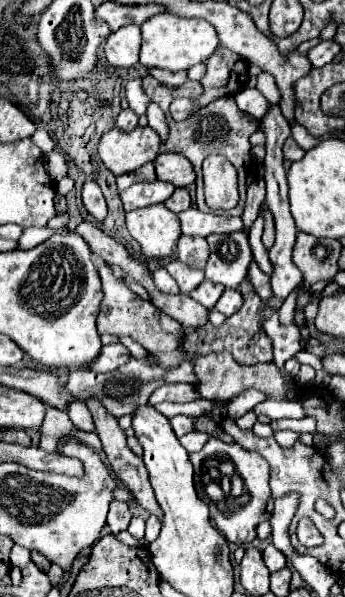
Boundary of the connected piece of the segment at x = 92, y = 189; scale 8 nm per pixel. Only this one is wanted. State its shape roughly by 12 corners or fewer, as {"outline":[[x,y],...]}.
{"outline":[[93,180],[83,186],[83,204],[87,212],[103,222],[107,204]]}

